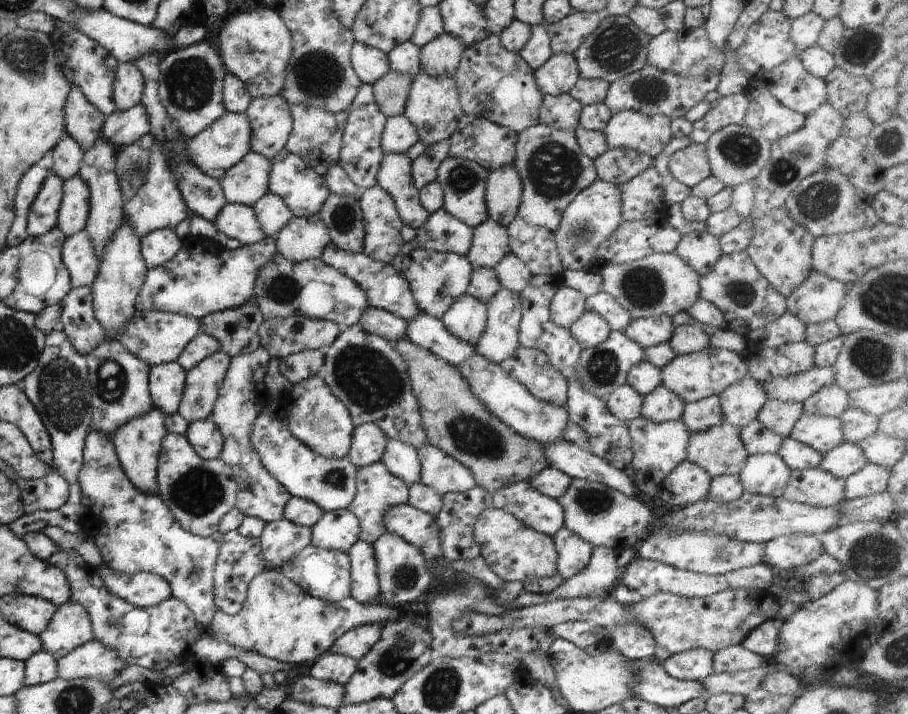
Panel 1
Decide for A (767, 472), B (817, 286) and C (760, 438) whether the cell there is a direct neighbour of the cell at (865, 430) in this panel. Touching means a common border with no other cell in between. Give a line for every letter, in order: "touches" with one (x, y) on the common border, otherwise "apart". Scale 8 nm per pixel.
A: apart
B: apart
C: apart

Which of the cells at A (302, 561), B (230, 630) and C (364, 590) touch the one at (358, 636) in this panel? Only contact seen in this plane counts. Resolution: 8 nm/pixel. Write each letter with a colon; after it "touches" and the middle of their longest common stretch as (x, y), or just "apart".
A: apart
B: touches (353, 627)
C: apart

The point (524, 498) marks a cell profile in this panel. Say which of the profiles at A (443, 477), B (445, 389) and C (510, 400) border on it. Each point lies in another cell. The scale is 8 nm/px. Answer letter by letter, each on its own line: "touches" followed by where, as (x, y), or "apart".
A: apart
B: touches (508, 485)
C: apart

